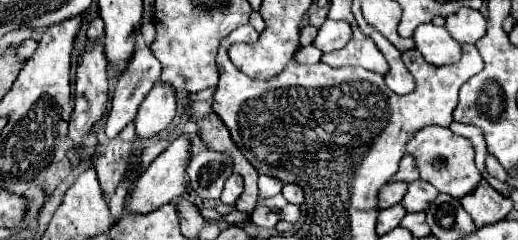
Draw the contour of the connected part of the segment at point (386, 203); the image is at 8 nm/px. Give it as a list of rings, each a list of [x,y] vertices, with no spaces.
[[[391,182],[387,186],[383,186],[379,190],[379,196],[377,196],[377,204],[379,208],[389,208],[389,206],[395,206],[401,202],[401,196],[405,196],[405,188],[407,184],[401,184],[401,182]]]

